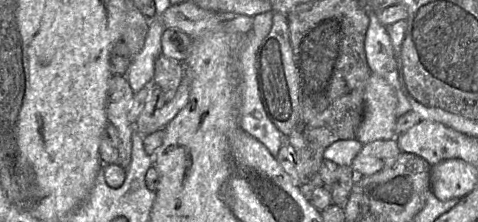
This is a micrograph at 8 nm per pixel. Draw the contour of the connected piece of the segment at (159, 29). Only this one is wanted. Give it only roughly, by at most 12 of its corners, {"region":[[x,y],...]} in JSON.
{"region":[[146,18],[144,45],[127,72],[134,94],[154,76],[161,53],[160,19]]}

